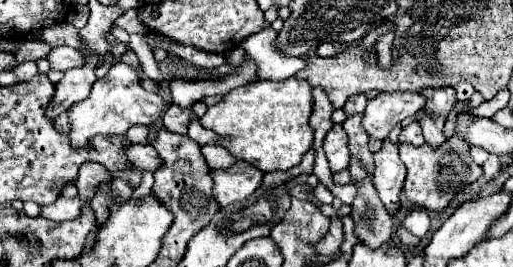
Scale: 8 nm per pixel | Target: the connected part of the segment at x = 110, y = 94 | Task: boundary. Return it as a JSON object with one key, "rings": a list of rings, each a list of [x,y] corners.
{"rings":[[[117,61],[103,79],[97,79],[93,83],[89,97],[71,105],[71,109],[67,111],[71,125],[69,139],[75,149],[89,149],[91,139],[95,135],[105,135],[105,137],[125,135],[127,129],[137,123],[141,125],[155,123],[163,115],[163,111],[165,111],[163,99],[157,93],[149,93],[141,87],[137,71],[131,65]]]}

